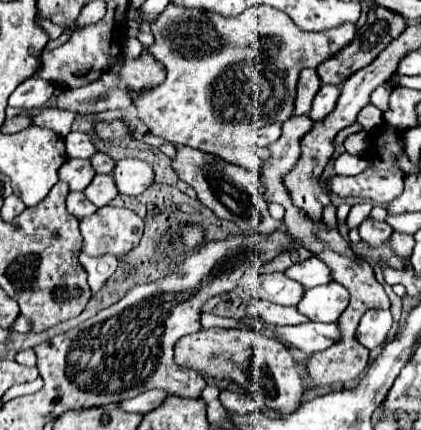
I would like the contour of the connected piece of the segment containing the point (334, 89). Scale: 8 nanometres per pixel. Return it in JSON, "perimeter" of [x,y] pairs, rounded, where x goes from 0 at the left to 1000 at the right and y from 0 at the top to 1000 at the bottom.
{"perimeter":[[[772,193],[762,198],[758,216],[743,230],[743,249],[739,249],[739,263],[734,263],[743,281],[758,281],[777,263],[791,258],[791,249],[796,249],[805,221],[810,221],[810,202],[815,198],[772,198]]]}

